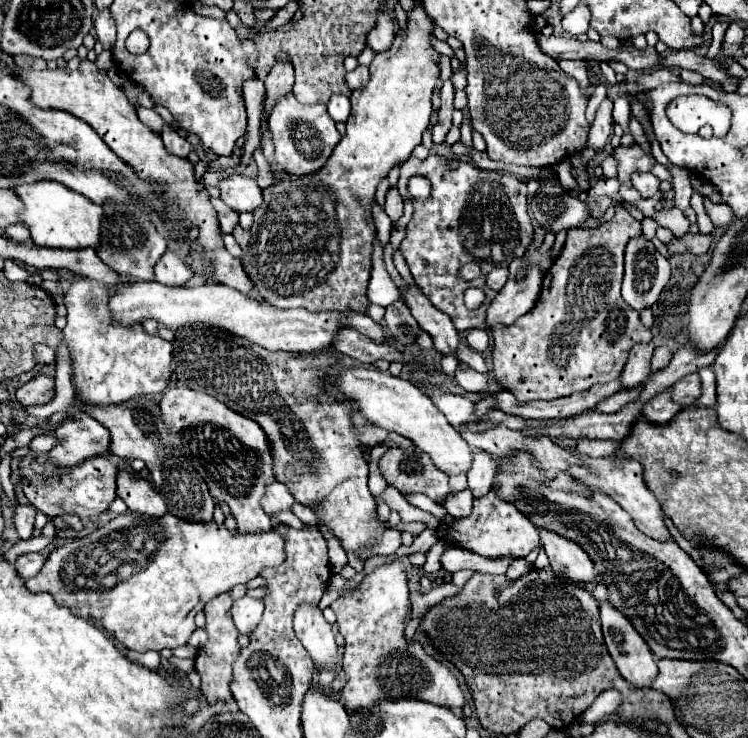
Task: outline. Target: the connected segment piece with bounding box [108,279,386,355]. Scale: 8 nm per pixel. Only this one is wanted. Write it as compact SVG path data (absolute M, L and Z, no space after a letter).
M122 281L110 287L108 309L112 315L112 323L120 327L142 325L148 319L154 319L166 325L170 331L178 331L180 327L214 327L222 331L230 331L236 337L242 337L250 343L256 343L270 351L288 351L288 353L322 353L334 347L334 339L346 327L356 329L368 339L384 339L386 333L382 325L374 323L368 315L356 311L320 311L310 313L304 307L298 309L278 309L262 299L252 295L244 295L234 287L226 287L222 283L204 283L200 287L166 287L158 281Z

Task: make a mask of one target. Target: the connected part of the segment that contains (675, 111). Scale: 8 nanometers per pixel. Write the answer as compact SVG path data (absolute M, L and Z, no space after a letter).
M702 95L676 97L666 108L666 114L684 133L696 133L702 125L708 125L710 119L730 119L730 113L724 105Z

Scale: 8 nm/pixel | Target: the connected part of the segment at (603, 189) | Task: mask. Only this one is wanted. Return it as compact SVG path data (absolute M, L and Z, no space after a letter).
M602 177L602 179L588 191L588 195L590 195L590 199L610 197L614 207L622 207L622 201L616 201L618 191L620 191L620 183L618 183L618 179L606 179L606 177Z

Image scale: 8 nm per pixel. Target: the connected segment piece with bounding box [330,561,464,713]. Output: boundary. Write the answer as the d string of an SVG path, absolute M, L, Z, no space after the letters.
M402 561L374 569L364 577L352 597L336 599L330 607L336 613L336 623L346 639L342 669L348 675L348 681L340 699L350 713L398 699L420 699L450 709L464 705L462 689L452 671L442 661L428 655L422 643L406 639L410 599L406 565Z

